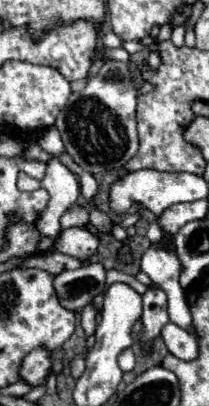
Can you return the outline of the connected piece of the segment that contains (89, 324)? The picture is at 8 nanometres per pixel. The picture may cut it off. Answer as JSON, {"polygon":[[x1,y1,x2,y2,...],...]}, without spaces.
{"polygon":[[88,303,88,307,84,307,82,311,82,327,86,337,90,337,96,331,96,309,92,303]]}

